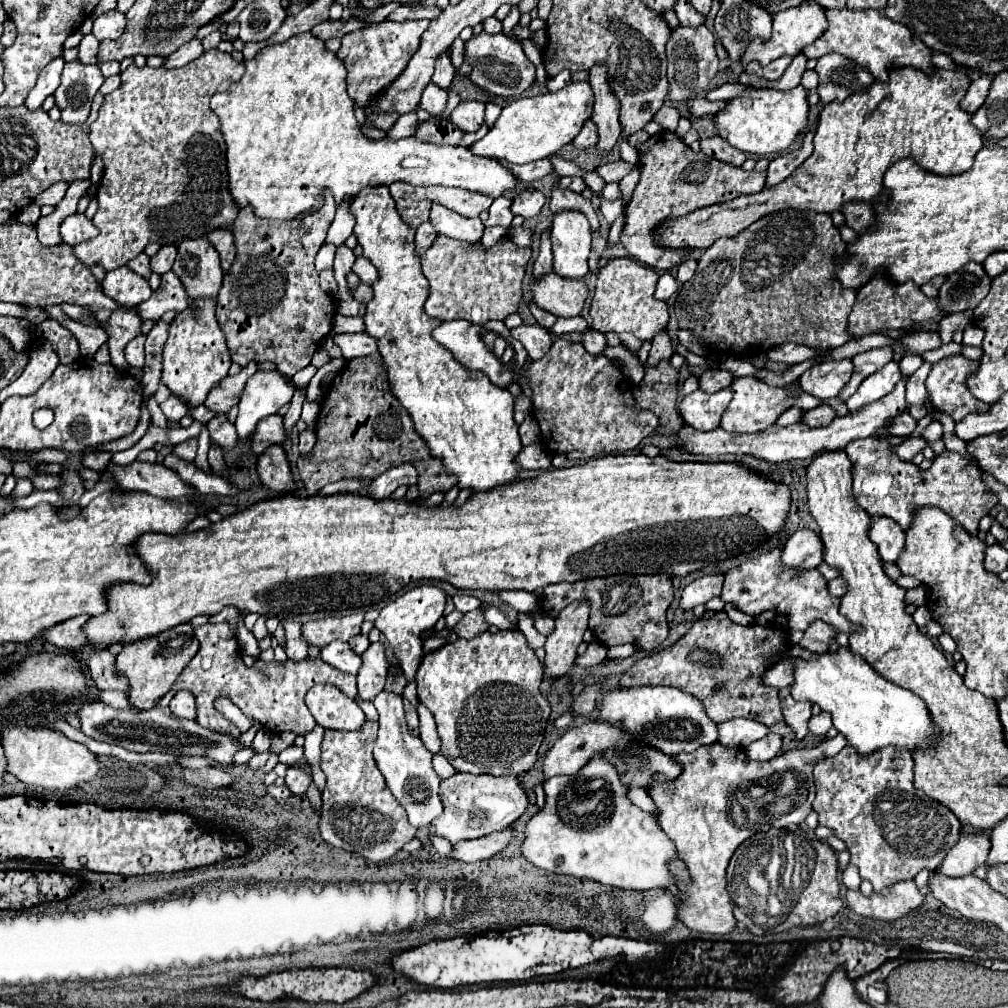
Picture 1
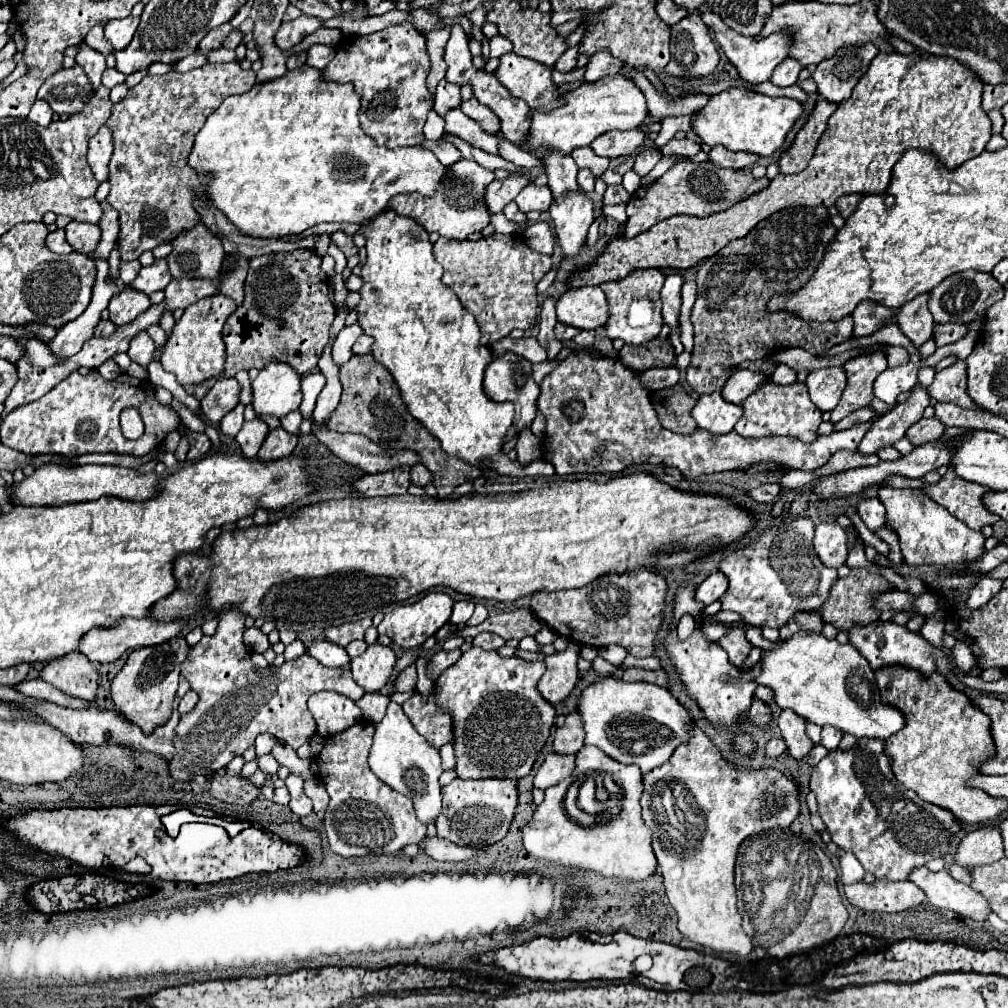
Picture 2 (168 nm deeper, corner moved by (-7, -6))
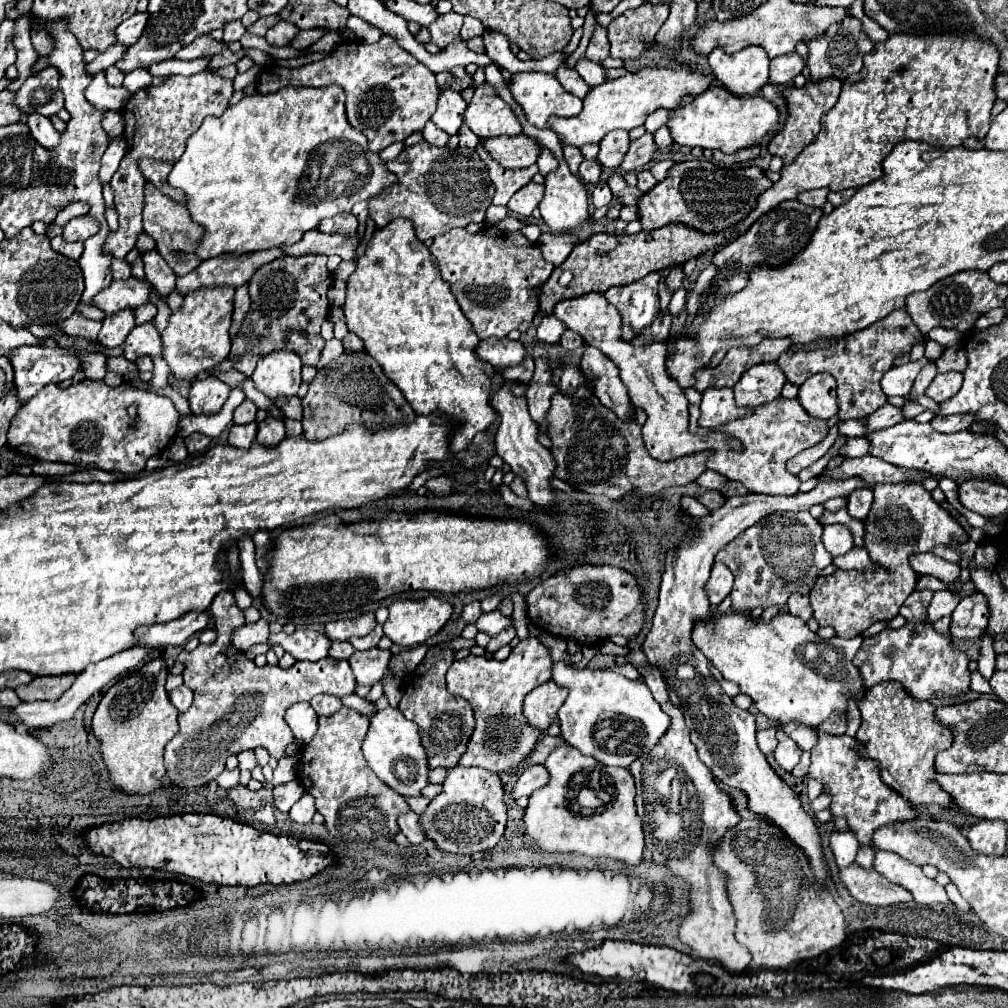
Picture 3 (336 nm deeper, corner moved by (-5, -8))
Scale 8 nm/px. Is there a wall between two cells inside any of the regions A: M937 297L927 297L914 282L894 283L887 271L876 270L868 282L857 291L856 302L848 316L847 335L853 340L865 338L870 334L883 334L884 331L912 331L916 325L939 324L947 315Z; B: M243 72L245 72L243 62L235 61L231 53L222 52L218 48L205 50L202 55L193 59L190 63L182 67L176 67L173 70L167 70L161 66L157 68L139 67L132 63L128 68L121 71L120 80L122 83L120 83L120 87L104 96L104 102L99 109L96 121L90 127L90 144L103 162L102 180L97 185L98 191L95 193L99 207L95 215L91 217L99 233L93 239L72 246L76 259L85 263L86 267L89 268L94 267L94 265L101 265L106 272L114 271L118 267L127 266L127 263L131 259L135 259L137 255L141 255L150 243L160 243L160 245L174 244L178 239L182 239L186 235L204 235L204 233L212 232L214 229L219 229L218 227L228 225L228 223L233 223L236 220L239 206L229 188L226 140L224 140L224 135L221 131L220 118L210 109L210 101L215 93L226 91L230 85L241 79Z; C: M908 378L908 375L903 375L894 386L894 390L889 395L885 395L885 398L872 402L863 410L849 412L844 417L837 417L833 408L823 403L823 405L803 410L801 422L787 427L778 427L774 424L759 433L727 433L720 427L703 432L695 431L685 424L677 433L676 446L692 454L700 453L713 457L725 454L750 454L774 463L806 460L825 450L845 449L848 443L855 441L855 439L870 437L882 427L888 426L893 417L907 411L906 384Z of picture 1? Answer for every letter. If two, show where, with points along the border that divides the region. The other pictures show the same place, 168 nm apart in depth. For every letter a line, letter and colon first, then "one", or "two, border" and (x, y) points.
A: one
B: one
C: two, border (836, 417), (824, 426), (810, 427), (800, 423)

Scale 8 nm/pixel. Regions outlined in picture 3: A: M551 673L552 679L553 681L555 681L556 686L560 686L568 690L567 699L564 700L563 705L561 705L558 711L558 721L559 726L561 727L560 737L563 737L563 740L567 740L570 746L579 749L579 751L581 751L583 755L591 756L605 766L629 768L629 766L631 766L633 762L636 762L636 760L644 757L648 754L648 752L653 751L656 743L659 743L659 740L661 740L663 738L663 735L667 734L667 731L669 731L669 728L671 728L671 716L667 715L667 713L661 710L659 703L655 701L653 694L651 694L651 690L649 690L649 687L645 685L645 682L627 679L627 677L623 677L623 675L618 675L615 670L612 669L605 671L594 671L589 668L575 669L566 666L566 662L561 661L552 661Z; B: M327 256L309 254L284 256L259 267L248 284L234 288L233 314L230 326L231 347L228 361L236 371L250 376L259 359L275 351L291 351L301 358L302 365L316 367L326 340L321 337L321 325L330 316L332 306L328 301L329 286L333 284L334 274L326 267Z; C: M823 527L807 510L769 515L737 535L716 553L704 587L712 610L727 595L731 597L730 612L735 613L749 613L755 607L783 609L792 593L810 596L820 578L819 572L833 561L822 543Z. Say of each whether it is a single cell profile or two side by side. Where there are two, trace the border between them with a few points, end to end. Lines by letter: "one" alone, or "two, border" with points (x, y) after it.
A: one
B: two, border (248, 284), (249, 308), (243, 318), (241, 327), (233, 338)
C: two, border (714, 562), (722, 562), (733, 576), (733, 584), (728, 595)

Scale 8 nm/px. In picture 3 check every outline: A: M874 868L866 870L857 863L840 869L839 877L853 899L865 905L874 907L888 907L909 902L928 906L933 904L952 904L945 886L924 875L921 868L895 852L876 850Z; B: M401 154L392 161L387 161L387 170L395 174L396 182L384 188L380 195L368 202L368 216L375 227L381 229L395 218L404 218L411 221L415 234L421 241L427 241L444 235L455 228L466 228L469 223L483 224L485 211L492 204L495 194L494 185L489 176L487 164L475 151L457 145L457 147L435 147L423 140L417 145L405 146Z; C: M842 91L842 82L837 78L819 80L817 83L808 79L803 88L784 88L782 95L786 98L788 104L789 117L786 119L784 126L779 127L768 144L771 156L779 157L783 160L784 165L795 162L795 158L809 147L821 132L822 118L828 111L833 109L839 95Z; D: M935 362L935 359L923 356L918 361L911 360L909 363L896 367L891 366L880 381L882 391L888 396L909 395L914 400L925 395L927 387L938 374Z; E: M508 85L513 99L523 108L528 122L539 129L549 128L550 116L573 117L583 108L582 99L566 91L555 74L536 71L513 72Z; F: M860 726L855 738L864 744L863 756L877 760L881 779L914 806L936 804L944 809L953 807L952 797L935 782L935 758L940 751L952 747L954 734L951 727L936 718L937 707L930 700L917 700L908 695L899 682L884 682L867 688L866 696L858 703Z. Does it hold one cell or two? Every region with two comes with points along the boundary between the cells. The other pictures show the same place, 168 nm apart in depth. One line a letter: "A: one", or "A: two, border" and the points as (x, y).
A: two, border (874, 867), (884, 877), (897, 885), (904, 886), (910, 892), (914, 901)
B: one
C: one
D: two, border (933, 364), (928, 363), (916, 375), (908, 392), (909, 394)
E: one
F: one

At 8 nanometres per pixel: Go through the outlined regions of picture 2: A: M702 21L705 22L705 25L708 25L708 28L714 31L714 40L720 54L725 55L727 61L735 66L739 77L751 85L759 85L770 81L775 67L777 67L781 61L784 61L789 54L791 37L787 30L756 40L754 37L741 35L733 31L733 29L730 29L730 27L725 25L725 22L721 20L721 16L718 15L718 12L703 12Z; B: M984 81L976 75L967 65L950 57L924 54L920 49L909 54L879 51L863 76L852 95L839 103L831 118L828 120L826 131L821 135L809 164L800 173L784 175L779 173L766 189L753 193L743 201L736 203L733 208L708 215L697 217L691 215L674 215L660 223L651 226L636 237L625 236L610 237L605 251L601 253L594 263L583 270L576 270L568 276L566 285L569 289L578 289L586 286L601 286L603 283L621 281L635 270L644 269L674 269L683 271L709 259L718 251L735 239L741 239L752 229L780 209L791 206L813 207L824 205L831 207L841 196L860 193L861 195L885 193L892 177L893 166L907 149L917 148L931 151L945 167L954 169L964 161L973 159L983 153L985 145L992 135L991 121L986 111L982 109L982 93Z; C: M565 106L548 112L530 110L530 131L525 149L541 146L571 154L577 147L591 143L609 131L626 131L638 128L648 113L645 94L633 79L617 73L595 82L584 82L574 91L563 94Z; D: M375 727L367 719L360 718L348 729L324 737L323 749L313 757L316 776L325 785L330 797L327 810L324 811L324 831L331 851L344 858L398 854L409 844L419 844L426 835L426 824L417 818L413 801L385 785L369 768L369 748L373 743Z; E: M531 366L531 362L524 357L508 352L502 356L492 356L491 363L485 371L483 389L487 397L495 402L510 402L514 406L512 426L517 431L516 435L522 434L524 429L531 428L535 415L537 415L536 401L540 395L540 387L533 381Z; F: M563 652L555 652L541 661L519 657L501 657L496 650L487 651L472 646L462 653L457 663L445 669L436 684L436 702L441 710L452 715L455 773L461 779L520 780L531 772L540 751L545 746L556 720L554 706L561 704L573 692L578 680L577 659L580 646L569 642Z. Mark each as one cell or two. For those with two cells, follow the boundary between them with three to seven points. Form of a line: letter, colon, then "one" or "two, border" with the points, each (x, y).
A: one
B: one
C: one
D: one
E: one
F: two, border (544, 660), (545, 669), (538, 679), (536, 691), (547, 703), (553, 706)

